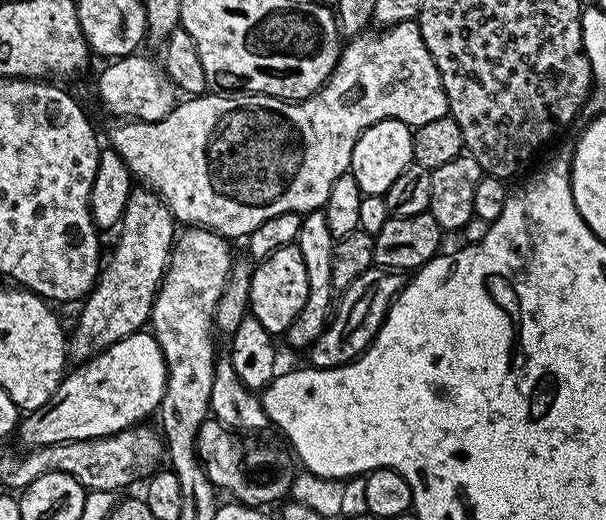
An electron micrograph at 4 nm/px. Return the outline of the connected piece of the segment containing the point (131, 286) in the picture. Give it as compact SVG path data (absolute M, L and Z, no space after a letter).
M136 185L133 186L130 197L126 201L124 216L120 218L118 224L119 231L116 252L109 259L107 256L100 278L83 300L84 308L76 319L76 328L67 336L66 355L71 362L73 359L73 364L87 363L89 359L101 355L110 345L141 330L152 318L152 306L156 300L156 292L160 290L160 282L164 279L164 272L168 270L168 258L172 255L172 244L176 241L178 224L172 217L172 210L164 204L164 200L155 191Z

